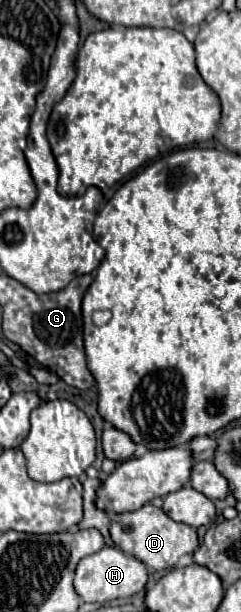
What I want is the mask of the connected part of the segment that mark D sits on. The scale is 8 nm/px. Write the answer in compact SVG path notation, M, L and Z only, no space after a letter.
M145 504L139 510L113 514L111 518L111 540L113 544L123 550L125 554L141 560L145 566L153 570L169 570L173 568L181 556L193 554L199 546L197 530L189 524L181 524L171 520L161 508L155 508L153 504Z

